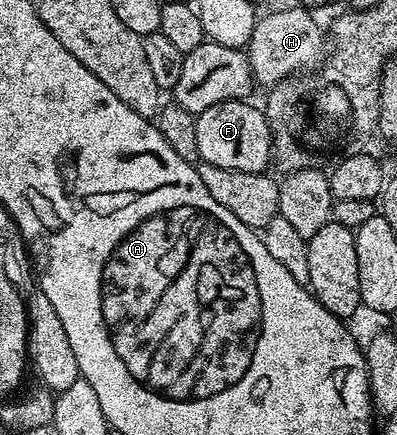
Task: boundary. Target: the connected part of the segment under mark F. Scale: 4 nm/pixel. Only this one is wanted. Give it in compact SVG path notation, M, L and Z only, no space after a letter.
M231 100L212 104L204 112L196 116L196 148L198 157L208 164L216 164L216 168L232 168L236 172L263 173L271 165L271 138L268 120L261 109L249 106L246 100Z

